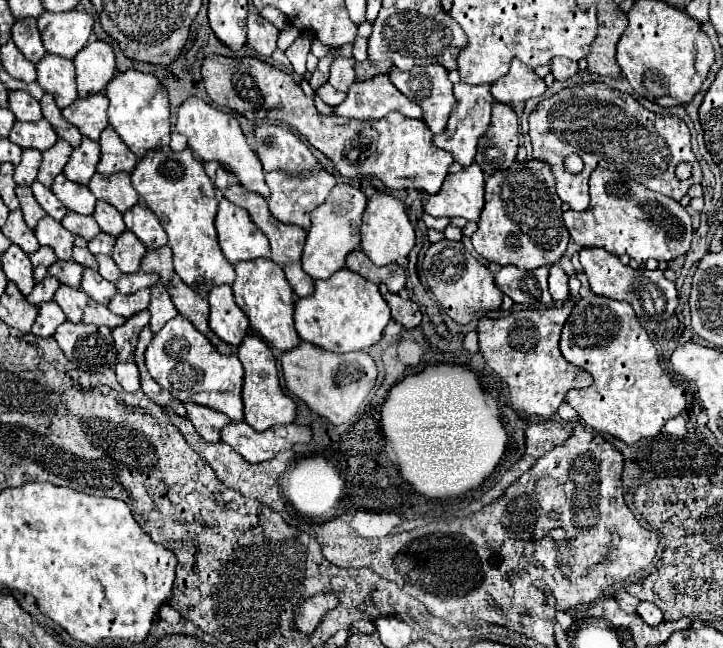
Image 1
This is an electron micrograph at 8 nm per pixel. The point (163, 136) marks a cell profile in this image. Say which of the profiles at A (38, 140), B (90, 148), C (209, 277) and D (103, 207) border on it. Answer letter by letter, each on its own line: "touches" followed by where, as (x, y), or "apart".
A: apart
B: apart
C: touches (153, 149)
D: apart

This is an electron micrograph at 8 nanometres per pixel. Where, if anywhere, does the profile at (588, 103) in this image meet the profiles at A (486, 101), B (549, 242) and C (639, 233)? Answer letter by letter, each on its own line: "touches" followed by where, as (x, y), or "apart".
A: apart
B: touches (553, 176)
C: touches (624, 176)

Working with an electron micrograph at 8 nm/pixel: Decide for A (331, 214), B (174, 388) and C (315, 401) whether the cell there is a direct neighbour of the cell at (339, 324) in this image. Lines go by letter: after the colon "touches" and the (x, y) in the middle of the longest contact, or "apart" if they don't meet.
A: touches (331, 274)
B: apart
C: touches (331, 350)

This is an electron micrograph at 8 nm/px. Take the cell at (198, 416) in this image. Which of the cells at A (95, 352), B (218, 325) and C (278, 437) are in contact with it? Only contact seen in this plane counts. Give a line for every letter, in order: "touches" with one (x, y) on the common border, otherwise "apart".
A: apart
B: apart
C: touches (221, 430)

